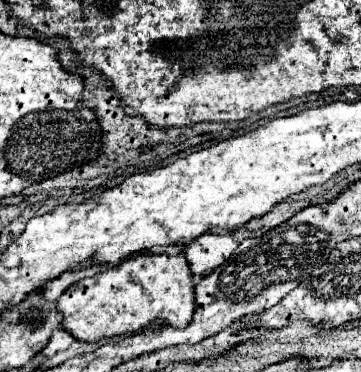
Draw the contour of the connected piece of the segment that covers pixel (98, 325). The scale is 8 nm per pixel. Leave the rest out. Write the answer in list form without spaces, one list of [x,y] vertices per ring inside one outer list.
[[[184,252],[176,256],[164,254],[136,254],[120,264],[92,278],[72,284],[58,300],[64,314],[62,328],[84,342],[98,342],[100,338],[132,334],[140,328],[170,324],[186,328],[196,310],[194,276]]]

